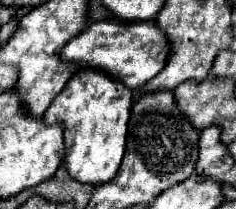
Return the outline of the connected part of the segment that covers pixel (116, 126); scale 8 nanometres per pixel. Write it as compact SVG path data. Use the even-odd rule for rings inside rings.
M78 69L42 117L46 123L64 125L64 165L68 167L70 175L80 183L98 185L112 181L124 157L126 129L134 91L112 79L116 77L104 77L104 73L92 73L92 69Z

